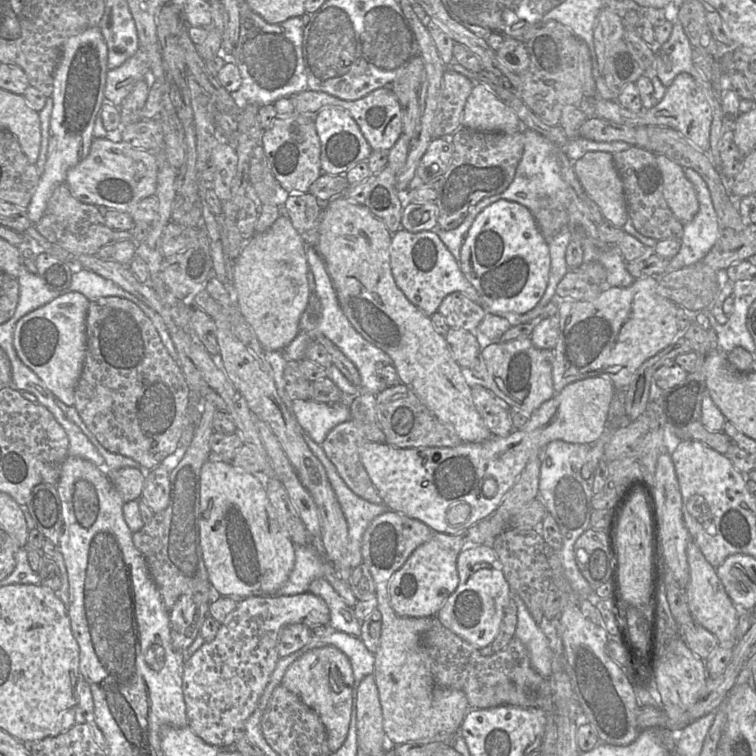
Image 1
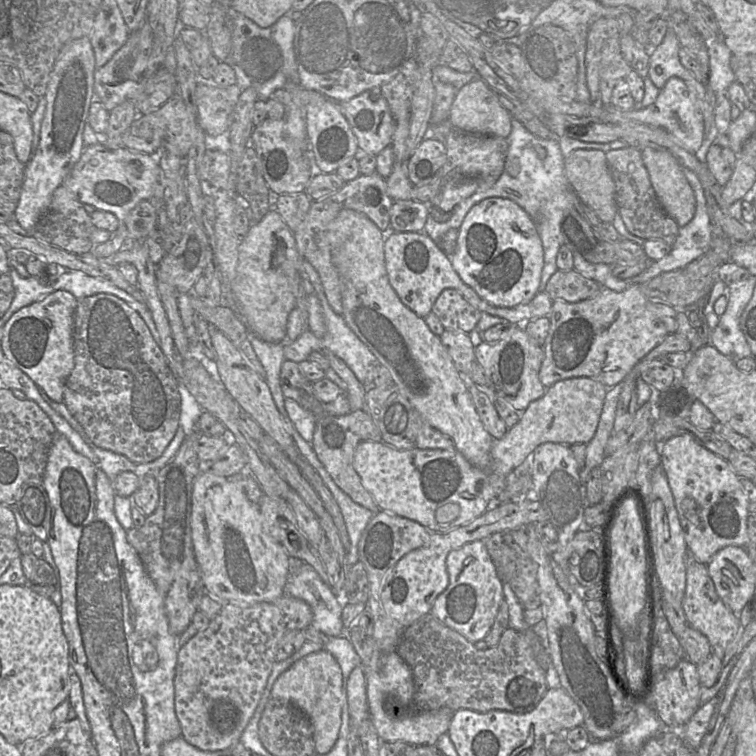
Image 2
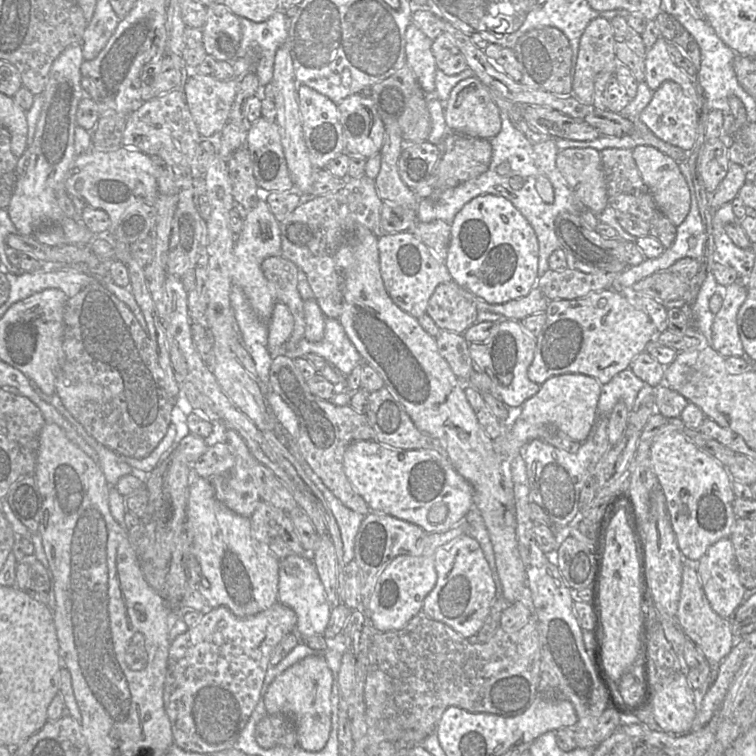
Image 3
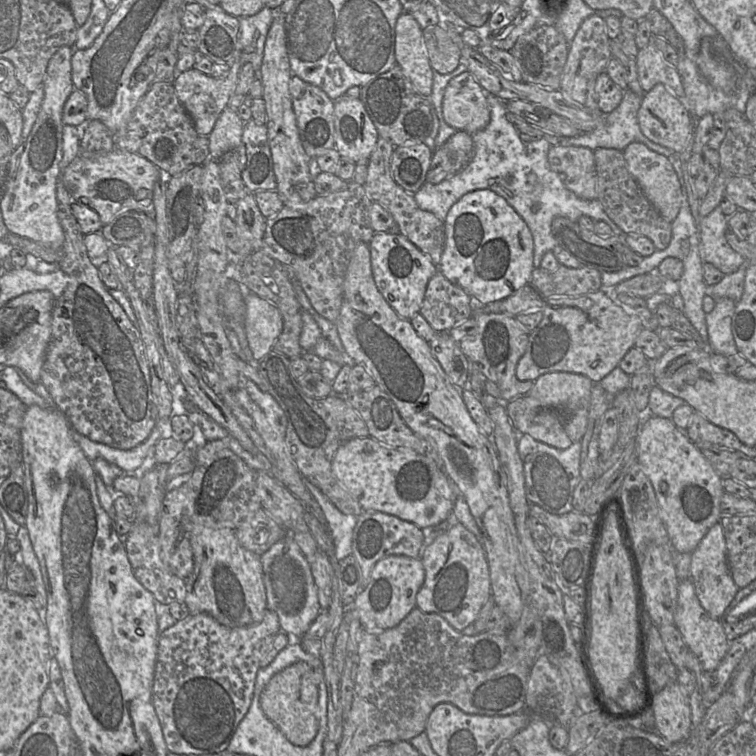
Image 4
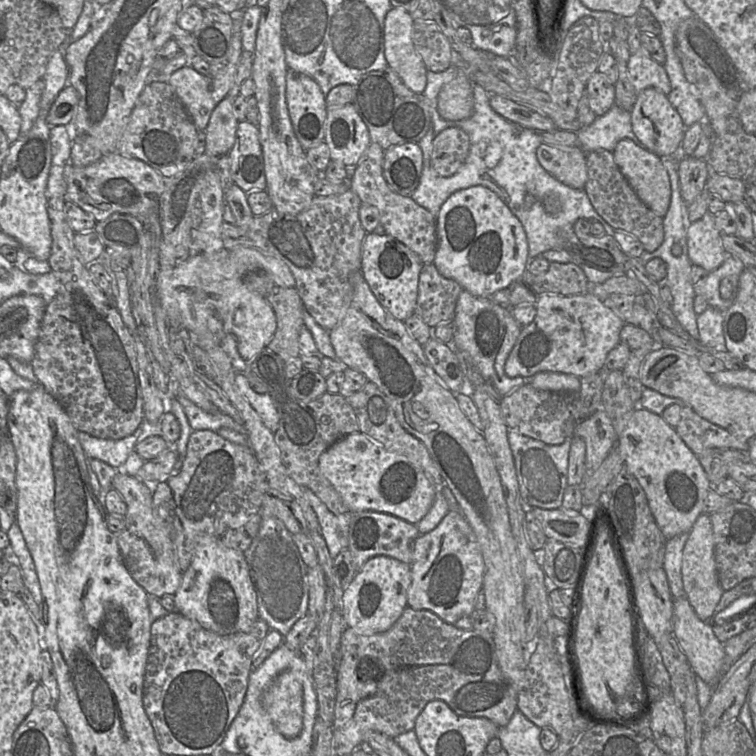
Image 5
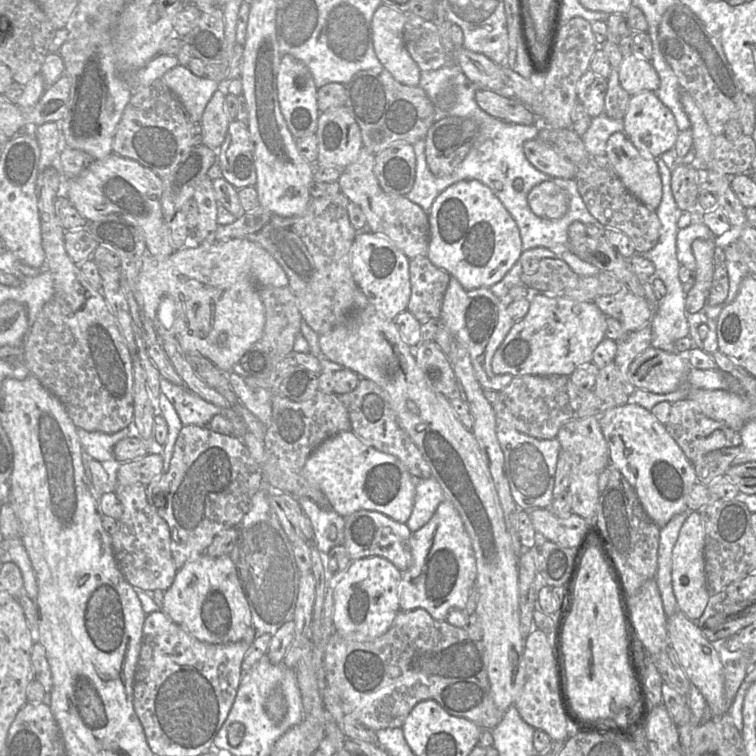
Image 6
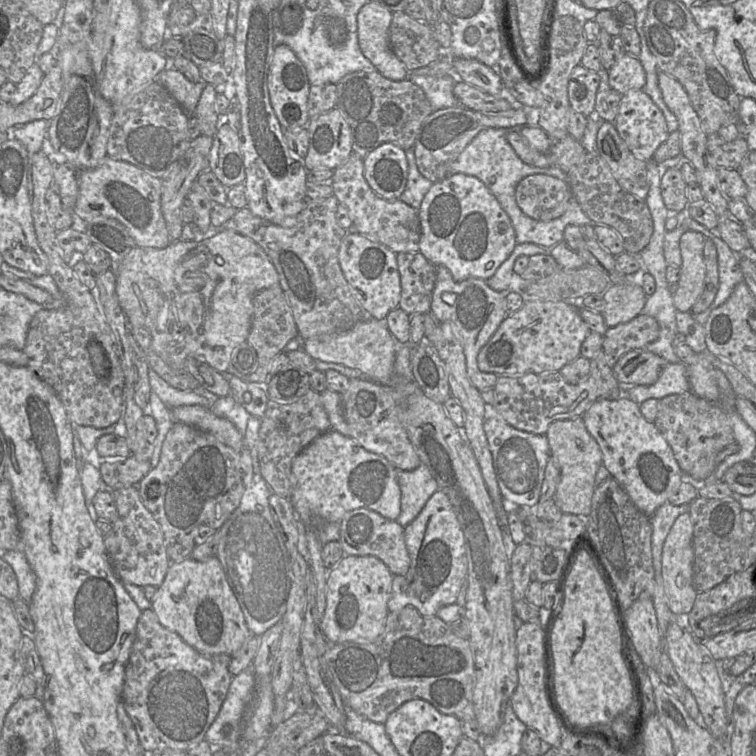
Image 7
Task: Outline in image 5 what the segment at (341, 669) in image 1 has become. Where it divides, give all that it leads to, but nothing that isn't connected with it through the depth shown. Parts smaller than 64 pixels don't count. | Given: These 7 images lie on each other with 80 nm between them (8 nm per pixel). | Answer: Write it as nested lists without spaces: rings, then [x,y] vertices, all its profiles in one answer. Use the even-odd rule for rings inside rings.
[[[291,670],[282,672],[266,689],[262,705],[286,738],[295,738],[303,729],[303,684]]]

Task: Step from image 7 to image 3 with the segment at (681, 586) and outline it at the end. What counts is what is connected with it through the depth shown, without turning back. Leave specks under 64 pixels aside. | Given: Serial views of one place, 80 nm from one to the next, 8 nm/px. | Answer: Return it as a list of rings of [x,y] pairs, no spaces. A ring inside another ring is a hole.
[[[722,538],[711,545],[697,561],[697,572],[711,608],[722,618],[732,618],[743,601],[746,588],[741,584],[733,544]]]

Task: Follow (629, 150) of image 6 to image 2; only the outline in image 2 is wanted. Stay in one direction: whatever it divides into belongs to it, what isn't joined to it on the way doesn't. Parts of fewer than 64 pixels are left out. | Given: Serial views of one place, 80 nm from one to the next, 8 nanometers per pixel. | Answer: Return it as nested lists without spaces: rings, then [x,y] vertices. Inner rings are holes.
[[[644,148],[641,155],[659,202],[679,227],[685,226],[694,217],[696,200],[682,167],[663,151]]]

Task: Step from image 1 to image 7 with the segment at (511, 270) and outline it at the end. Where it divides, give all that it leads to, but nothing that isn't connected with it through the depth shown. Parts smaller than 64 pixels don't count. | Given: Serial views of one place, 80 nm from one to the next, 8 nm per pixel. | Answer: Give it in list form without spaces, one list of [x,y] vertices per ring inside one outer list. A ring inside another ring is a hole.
[[[455,173],[433,183],[418,212],[421,223],[419,251],[435,266],[446,267],[456,281],[468,278],[486,281],[495,274],[517,245],[509,216],[485,184],[474,176]]]

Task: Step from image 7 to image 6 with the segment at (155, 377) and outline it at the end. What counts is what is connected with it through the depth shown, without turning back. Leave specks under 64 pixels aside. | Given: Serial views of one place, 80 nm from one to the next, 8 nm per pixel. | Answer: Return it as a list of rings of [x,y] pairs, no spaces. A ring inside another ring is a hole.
[[[162,377],[160,391],[175,408],[183,425],[208,427],[217,414],[225,408],[209,403],[185,387],[174,385]]]

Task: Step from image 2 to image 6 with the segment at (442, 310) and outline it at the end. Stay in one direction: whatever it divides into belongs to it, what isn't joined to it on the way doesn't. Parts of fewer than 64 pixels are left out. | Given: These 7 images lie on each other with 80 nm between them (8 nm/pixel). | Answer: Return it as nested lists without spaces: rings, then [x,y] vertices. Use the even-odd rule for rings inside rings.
[[[424,256],[410,259],[409,273],[411,297],[407,311],[421,324],[439,319],[451,276]]]

